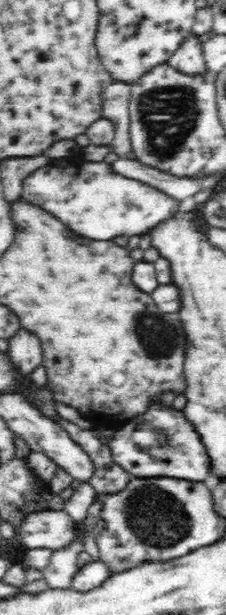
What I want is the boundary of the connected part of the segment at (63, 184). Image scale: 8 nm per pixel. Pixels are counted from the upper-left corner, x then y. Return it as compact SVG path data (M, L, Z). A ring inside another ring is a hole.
M86 161L79 167L41 167L25 177L22 197L49 210L77 235L95 240L119 235L141 236L182 213L178 199L147 182L113 174L103 161Z

